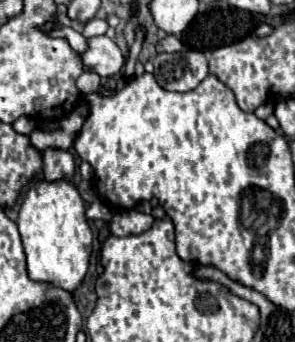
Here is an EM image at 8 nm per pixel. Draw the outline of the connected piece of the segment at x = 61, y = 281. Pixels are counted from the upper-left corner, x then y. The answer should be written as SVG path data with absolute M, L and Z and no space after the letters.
M34 181L20 205L20 217L16 221L18 231L22 235L22 245L26 253L26 263L28 263L28 277L32 281L42 281L54 287L60 287L68 293L74 293L86 273L88 273L88 259L90 259L90 249L92 249L92 231L84 215L84 201L78 193L78 189L70 181Z

